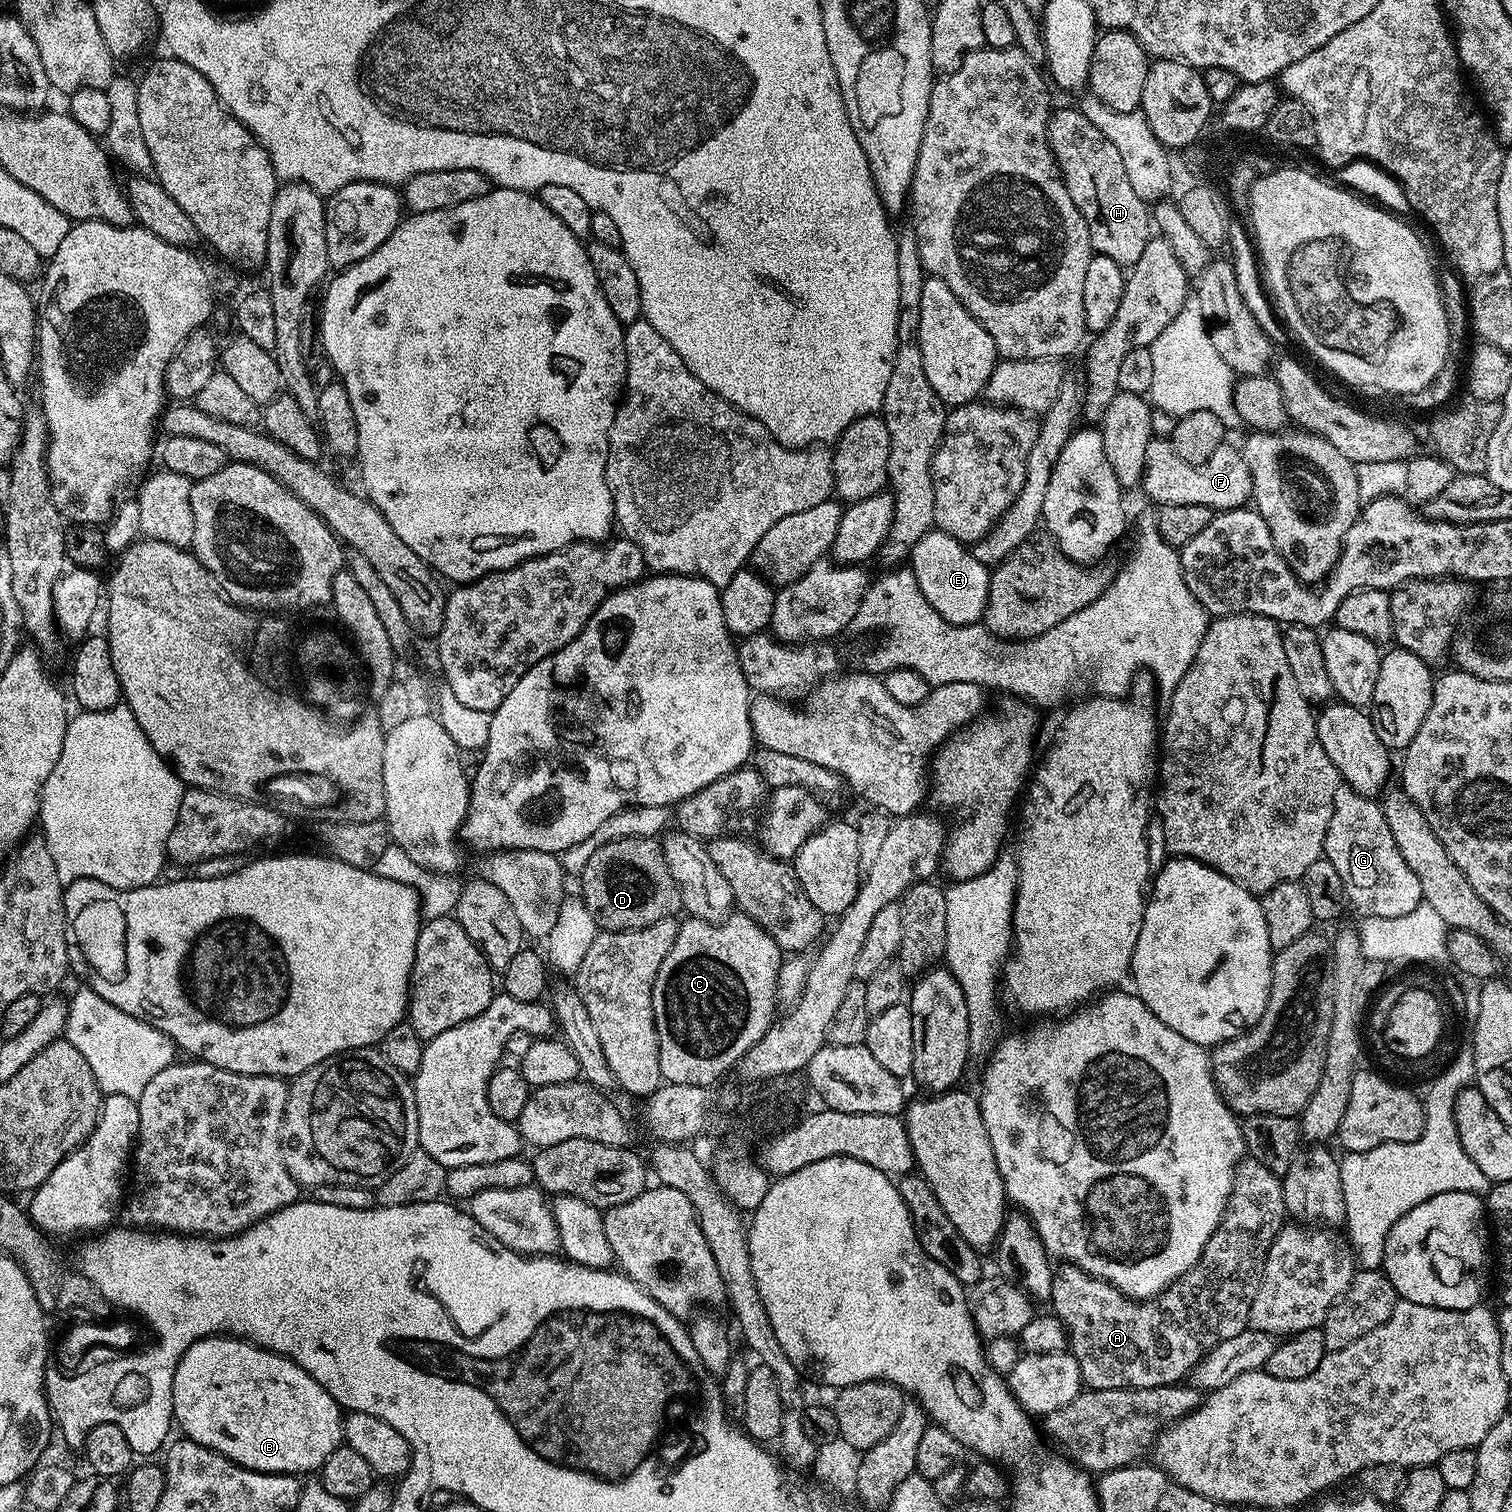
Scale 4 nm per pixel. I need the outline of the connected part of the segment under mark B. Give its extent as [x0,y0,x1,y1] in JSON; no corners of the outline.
[172,1334,345,1473]

